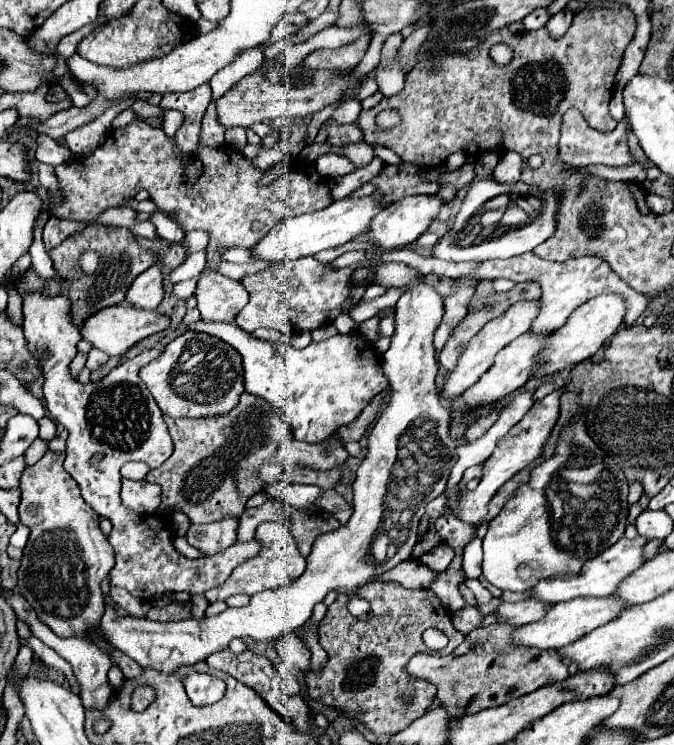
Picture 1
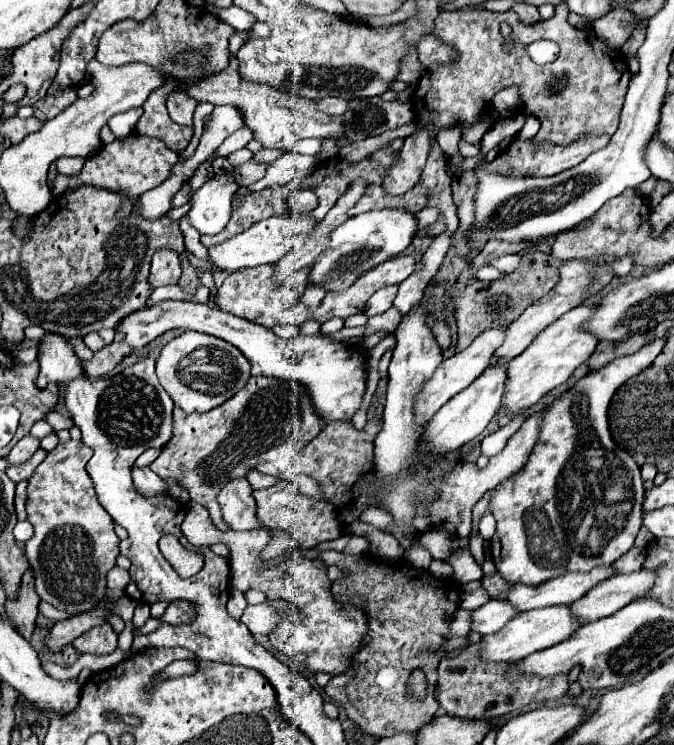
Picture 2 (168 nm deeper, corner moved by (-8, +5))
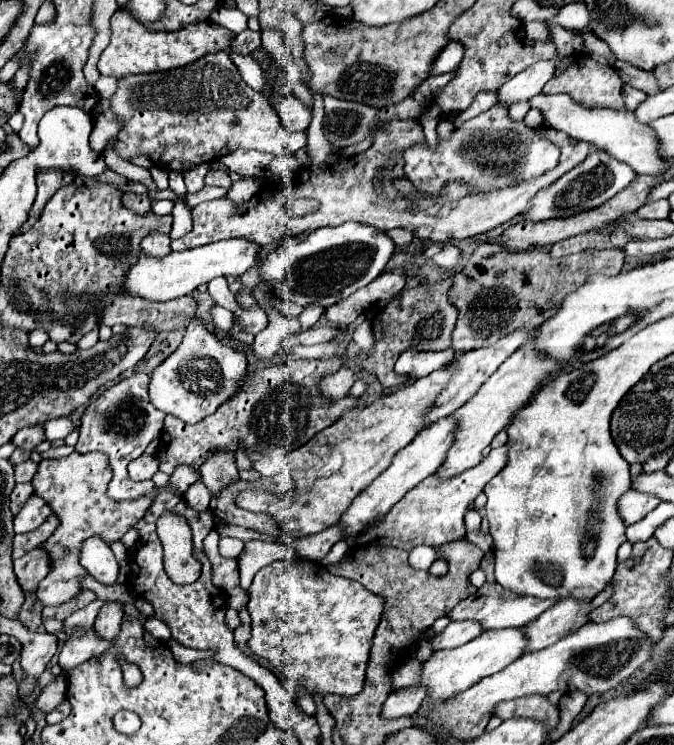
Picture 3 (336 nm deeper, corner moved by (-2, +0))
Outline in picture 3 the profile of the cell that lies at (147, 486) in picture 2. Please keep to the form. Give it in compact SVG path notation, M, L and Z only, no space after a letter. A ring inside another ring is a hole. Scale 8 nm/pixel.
M152 455L152 457L138 457L134 459L130 465L128 465L128 473L130 473L130 479L132 481L146 481L146 479L152 479L152 475L158 471L158 459Z

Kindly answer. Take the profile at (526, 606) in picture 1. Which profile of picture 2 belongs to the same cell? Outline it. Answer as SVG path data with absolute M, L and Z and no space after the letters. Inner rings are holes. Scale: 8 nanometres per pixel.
M490 600L472 612L472 630L480 636L498 632L516 614L518 612L516 608L512 608L512 604L504 604L502 600Z

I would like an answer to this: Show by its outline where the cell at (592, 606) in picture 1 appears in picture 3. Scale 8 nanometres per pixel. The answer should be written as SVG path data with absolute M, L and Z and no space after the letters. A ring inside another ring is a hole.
M524 627L484 631L480 637L476 637L474 641L470 641L466 645L432 653L432 657L428 661L424 661L424 669L422 669L422 677L420 677L418 685L428 687L430 701L450 699L452 695L466 691L470 685L474 685L482 677L494 675L494 673L502 671L502 667L508 667L510 663L514 663L518 657L522 657L526 653L526 645L528 645L528 637L526 637Z

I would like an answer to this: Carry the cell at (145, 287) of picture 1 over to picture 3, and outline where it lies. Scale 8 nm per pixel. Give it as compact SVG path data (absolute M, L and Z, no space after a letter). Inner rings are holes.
M154 233L154 235L148 235L144 241L142 241L142 249L146 253L152 253L152 257L164 257L166 253L170 253L170 237L168 235L162 235L162 233Z

